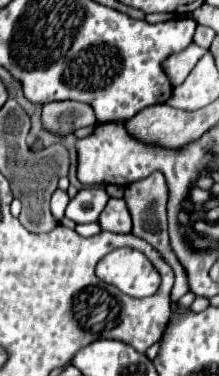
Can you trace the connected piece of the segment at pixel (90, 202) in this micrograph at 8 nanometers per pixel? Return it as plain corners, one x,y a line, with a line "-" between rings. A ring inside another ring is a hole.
83,188
77,192
77,196
69,202
65,216
73,220
75,224
87,224
87,222
97,222
101,210
105,208
109,196
105,188

